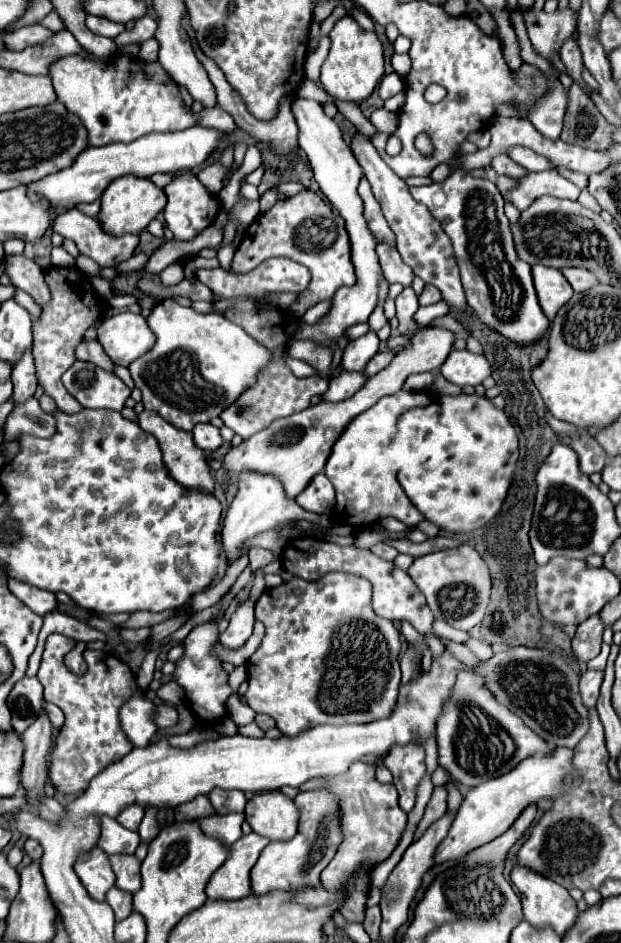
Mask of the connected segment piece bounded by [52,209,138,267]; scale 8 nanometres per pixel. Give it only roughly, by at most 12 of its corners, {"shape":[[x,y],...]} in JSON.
{"shape":[[78,209],[52,229],[102,267],[130,259],[138,235],[112,237]]}

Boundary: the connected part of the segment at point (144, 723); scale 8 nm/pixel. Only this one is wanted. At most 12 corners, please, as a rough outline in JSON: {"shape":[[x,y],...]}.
{"shape":[[138,687],[120,709],[120,727],[134,747],[156,733],[154,703]]}

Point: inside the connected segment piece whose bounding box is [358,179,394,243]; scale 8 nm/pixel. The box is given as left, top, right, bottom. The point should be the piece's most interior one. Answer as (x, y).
(372, 212)

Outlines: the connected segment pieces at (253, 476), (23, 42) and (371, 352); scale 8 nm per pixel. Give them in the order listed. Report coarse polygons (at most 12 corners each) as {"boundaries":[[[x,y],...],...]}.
{"boundaries":[[[242,473],[220,529],[226,563],[286,521],[331,525],[282,493],[274,477]],[[42,25],[4,31],[6,49],[22,51],[40,45],[52,31]],[[368,331],[344,349],[340,369],[362,371],[378,353],[378,335]]]}

